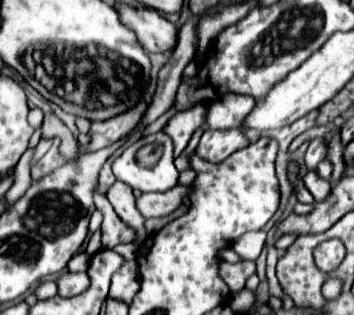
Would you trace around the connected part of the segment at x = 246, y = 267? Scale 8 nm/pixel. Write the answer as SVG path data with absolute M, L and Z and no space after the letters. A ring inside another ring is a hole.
M223 261L219 265L219 275L229 285L229 289L233 293L237 293L245 287L245 281L253 271L255 271L255 263L251 263L251 261L239 261L239 263L225 263Z

